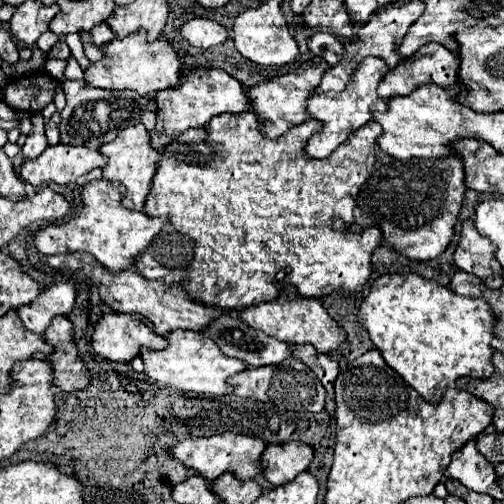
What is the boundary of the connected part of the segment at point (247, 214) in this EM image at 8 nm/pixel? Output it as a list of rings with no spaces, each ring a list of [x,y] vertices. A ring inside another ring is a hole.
[[[252,111],[238,113],[238,115],[224,113],[224,115],[218,115],[218,117],[212,117],[204,127],[196,127],[196,129],[184,131],[184,135],[178,135],[176,141],[172,141],[168,147],[162,149],[160,167],[156,169],[156,179],[152,179],[152,191],[148,193],[148,199],[144,203],[144,213],[152,215],[152,217],[166,215],[168,217],[168,225],[164,225],[160,235],[156,235],[156,239],[150,243],[150,251],[144,251],[144,255],[140,259],[136,259],[136,263],[134,263],[136,271],[142,277],[148,277],[148,279],[160,279],[162,277],[162,279],[166,279],[168,285],[172,281],[180,283],[184,287],[186,295],[190,295],[190,299],[196,301],[196,303],[210,305],[210,307],[222,307],[222,309],[236,309],[236,311],[242,311],[244,307],[276,299],[278,297],[278,289],[272,285],[272,281],[274,281],[274,275],[280,269],[286,269],[286,267],[290,269],[288,283],[296,287],[296,293],[300,297],[322,297],[322,295],[328,295],[332,291],[360,291],[364,287],[364,283],[368,281],[368,277],[370,277],[370,255],[380,245],[380,231],[376,227],[368,227],[364,233],[350,233],[344,227],[344,219],[352,221],[352,211],[354,211],[354,205],[356,205],[358,189],[364,185],[364,181],[374,171],[374,163],[376,163],[374,149],[376,149],[376,139],[380,135],[380,125],[376,121],[366,123],[364,127],[354,131],[326,159],[312,159],[312,157],[304,155],[304,143],[306,145],[310,135],[320,129],[320,123],[316,119],[308,119],[302,125],[292,127],[286,135],[278,139],[264,137],[258,127],[260,127],[258,117]]]

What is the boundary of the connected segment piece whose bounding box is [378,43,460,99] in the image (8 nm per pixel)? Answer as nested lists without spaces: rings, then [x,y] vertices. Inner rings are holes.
[[[438,43],[424,45],[420,47],[420,51],[414,53],[414,57],[404,59],[404,63],[398,63],[392,71],[388,71],[388,75],[380,81],[378,95],[382,99],[390,99],[396,95],[408,95],[410,91],[414,91],[414,87],[420,87],[424,83],[436,83],[440,87],[454,85],[458,79],[458,65],[460,65],[460,57],[456,53],[450,53],[446,47]]]

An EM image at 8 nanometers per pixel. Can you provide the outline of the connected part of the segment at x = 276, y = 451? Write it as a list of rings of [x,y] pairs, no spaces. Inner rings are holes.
[[[300,441],[270,443],[264,449],[260,465],[262,465],[264,477],[272,485],[286,485],[296,475],[306,471],[312,457],[314,457],[312,447],[308,447],[308,445],[300,443]]]

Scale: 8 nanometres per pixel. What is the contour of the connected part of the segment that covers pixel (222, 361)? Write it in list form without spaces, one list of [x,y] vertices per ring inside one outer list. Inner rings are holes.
[[[172,331],[166,335],[168,347],[162,351],[152,351],[152,349],[140,349],[140,357],[144,361],[144,373],[162,385],[168,385],[178,391],[188,391],[188,393],[202,393],[206,397],[222,397],[232,391],[228,387],[226,379],[244,371],[246,365],[240,363],[238,359],[226,357],[216,343],[206,337],[204,333],[198,331]]]

